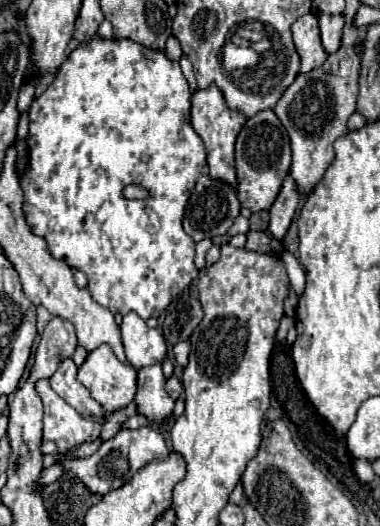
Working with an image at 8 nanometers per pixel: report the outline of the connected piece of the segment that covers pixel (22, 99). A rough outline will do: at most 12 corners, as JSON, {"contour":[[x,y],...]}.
{"contour":[[26,82],[18,96],[18,112],[24,114],[34,100],[34,84]]}

